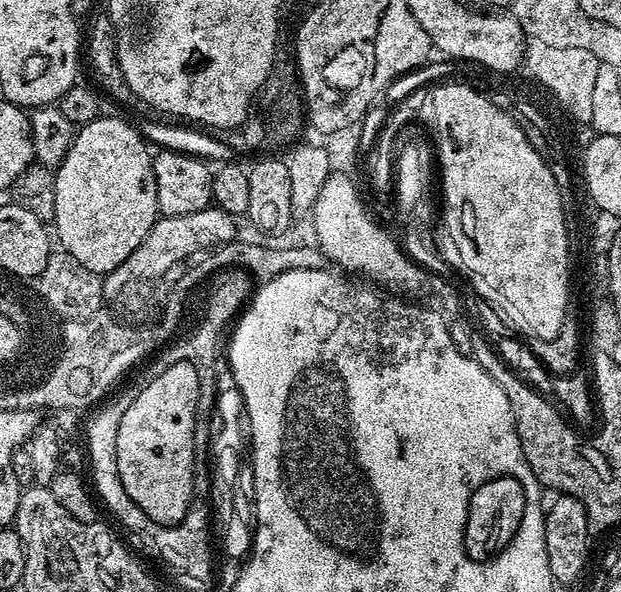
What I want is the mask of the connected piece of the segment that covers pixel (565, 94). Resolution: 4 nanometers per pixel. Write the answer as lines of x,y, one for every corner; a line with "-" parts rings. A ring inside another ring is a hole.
538,37
527,42
524,47
524,67
530,70
530,75
542,87
547,87
549,93
561,106
571,120
581,124
589,124
592,117
592,93
595,90
596,73
600,62
588,49
565,47
559,43
551,43

